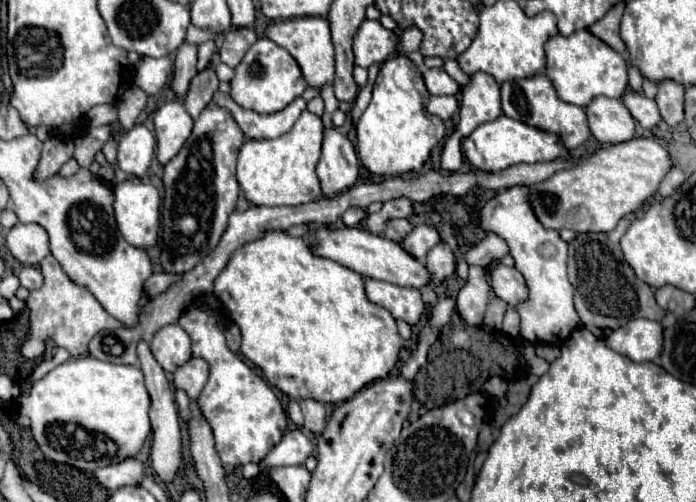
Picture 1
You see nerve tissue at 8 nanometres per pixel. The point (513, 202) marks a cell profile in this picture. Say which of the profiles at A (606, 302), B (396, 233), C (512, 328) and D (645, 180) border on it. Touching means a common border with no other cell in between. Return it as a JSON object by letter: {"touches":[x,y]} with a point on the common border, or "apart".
{"A":{"touches":[572,286]},"B":"apart","C":{"touches":[519,321]},"D":{"touches":[535,214]}}

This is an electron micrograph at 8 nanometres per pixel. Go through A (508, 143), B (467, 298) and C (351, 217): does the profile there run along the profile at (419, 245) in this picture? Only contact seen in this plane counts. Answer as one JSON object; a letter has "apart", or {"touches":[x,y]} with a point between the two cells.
{"A":"apart","B":"apart","C":"apart"}

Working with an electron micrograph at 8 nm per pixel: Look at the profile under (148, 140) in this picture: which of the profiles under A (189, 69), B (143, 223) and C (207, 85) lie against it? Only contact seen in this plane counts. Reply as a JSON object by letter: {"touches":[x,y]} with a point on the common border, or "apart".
{"A":"apart","B":{"touches":[136,178]},"C":"apart"}

